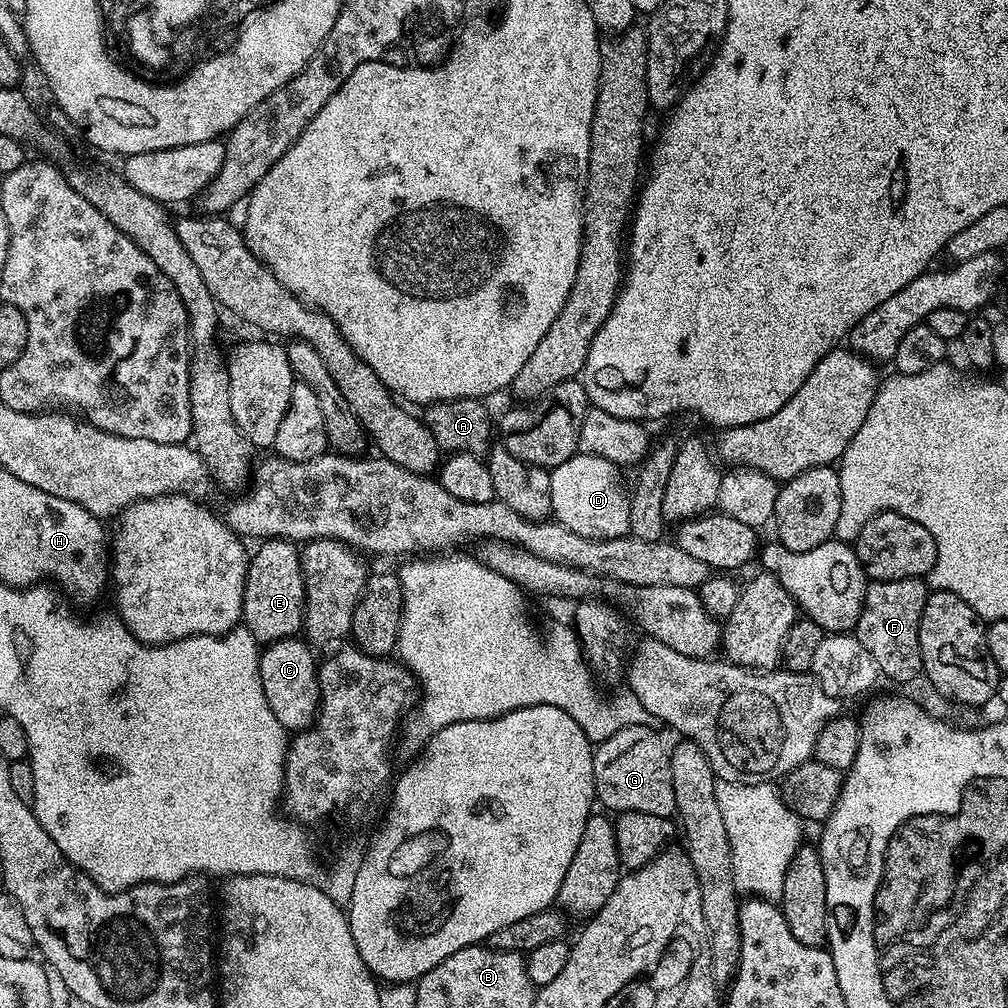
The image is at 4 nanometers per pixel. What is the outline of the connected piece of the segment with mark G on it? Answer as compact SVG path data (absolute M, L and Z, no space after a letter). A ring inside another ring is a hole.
M648 724L626 726L610 738L595 745L594 762L595 799L600 800L612 814L641 812L671 817L676 811L674 782L670 778L670 752L660 741L658 733Z

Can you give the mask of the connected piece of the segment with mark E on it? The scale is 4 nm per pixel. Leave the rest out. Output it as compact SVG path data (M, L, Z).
M268 538L257 552L253 551L248 564L248 578L244 587L243 627L254 634L257 645L267 646L295 637L304 627L304 570L300 566L297 545L287 538Z

